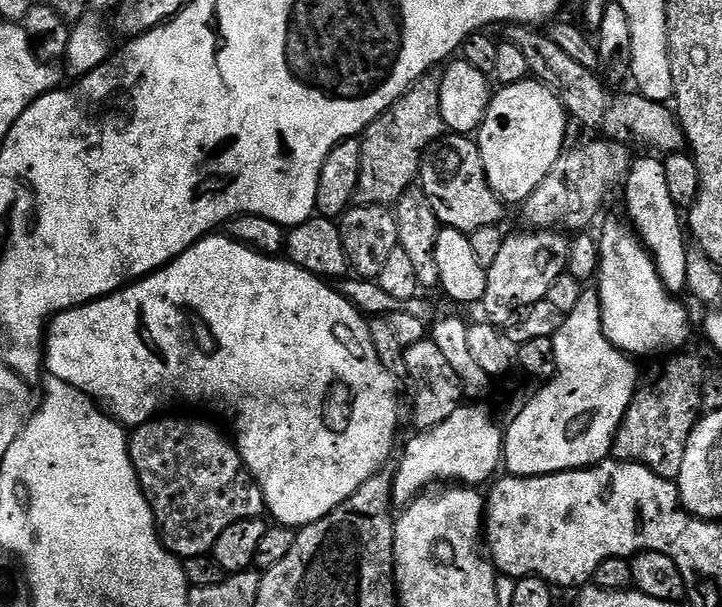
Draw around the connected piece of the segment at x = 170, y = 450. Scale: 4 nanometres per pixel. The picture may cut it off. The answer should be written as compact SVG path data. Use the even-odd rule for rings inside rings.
M153 418L147 424L141 424L135 429L130 436L130 447L132 449L132 464L136 468L136 477L144 491L146 502L152 508L152 513L156 519L156 530L160 534L160 540L164 547L177 558L189 560L195 556L209 555L214 546L214 542L218 542L222 530L226 530L226 526L234 526L234 522L242 522L243 520L255 520L263 517L266 512L264 495L262 490L256 485L256 479L248 472L248 467L244 465L244 459L240 456L240 449L236 447L231 439L224 440L224 436L212 424L207 424L204 420L160 420L164 418Z

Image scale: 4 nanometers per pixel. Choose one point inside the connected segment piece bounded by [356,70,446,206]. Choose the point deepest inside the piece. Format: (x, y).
(393, 146)

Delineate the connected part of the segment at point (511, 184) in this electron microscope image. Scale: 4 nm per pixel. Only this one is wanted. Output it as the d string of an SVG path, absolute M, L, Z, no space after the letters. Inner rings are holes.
M529 78L517 84L506 84L493 95L486 110L486 118L478 129L478 143L486 178L494 194L500 197L505 205L523 205L528 196L538 190L542 178L550 174L554 162L558 162L561 152L565 151L564 135L568 132L568 124L570 125L570 117L564 111L562 102L539 80Z

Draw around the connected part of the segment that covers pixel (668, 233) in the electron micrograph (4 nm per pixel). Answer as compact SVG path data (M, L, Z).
M660 158L652 159L656 160L637 159L628 169L628 175L622 184L624 204L628 207L627 219L649 254L652 255L652 261L656 263L658 274L664 285L668 287L668 291L680 294L680 291L683 293L688 286L686 262L690 248L689 245L684 245L686 232L682 227L682 216L676 203L670 198L670 190L666 186L664 161Z

